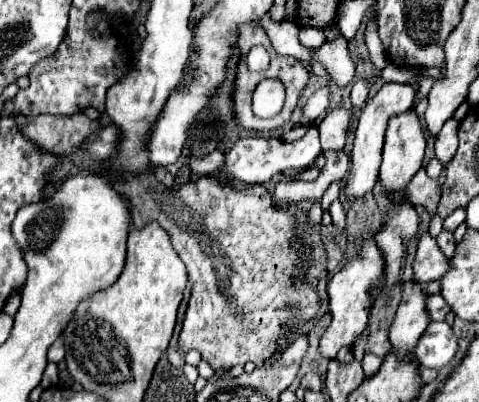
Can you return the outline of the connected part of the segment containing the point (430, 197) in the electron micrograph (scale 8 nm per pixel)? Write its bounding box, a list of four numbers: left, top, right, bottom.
[392,169,440,217]

